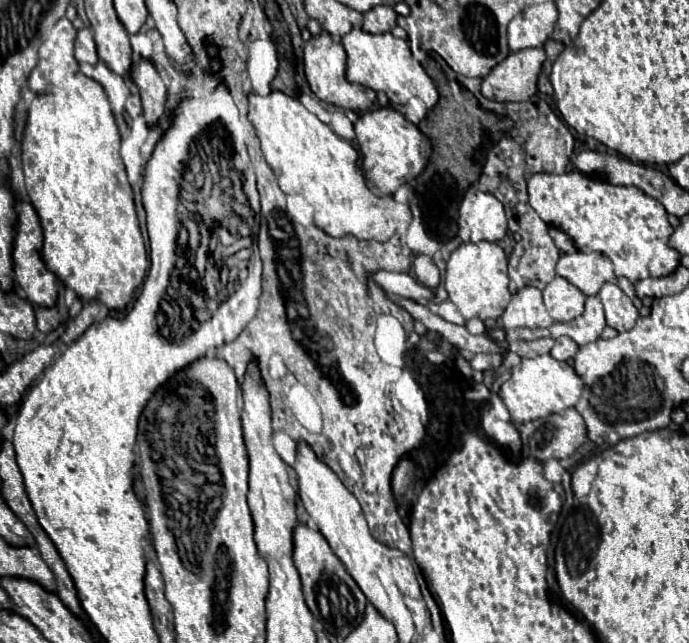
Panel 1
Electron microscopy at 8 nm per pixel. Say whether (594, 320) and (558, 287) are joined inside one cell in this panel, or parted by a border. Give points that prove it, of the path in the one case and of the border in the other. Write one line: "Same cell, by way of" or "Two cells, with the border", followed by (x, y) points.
Two cells, with the border (554, 323), (570, 323), (573, 322), (575, 318), (578, 318), (580, 315), (583, 315), (586, 297)

